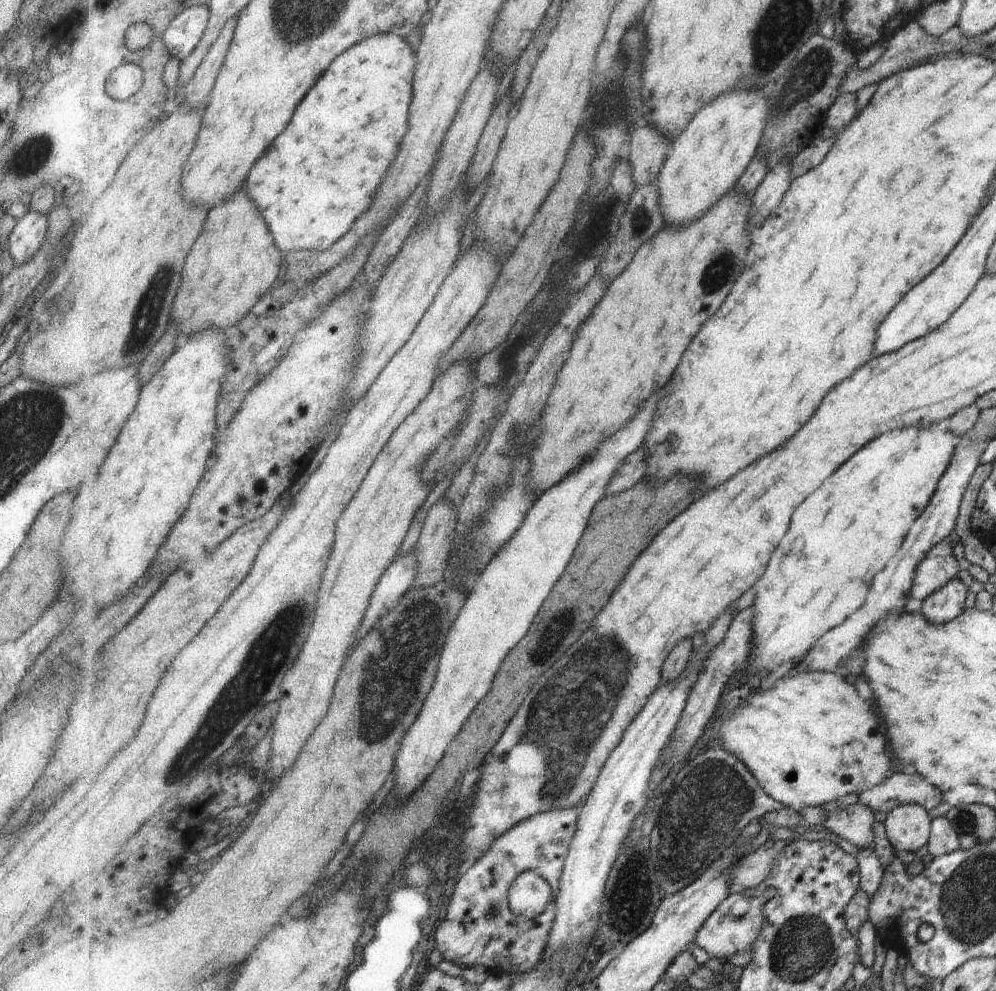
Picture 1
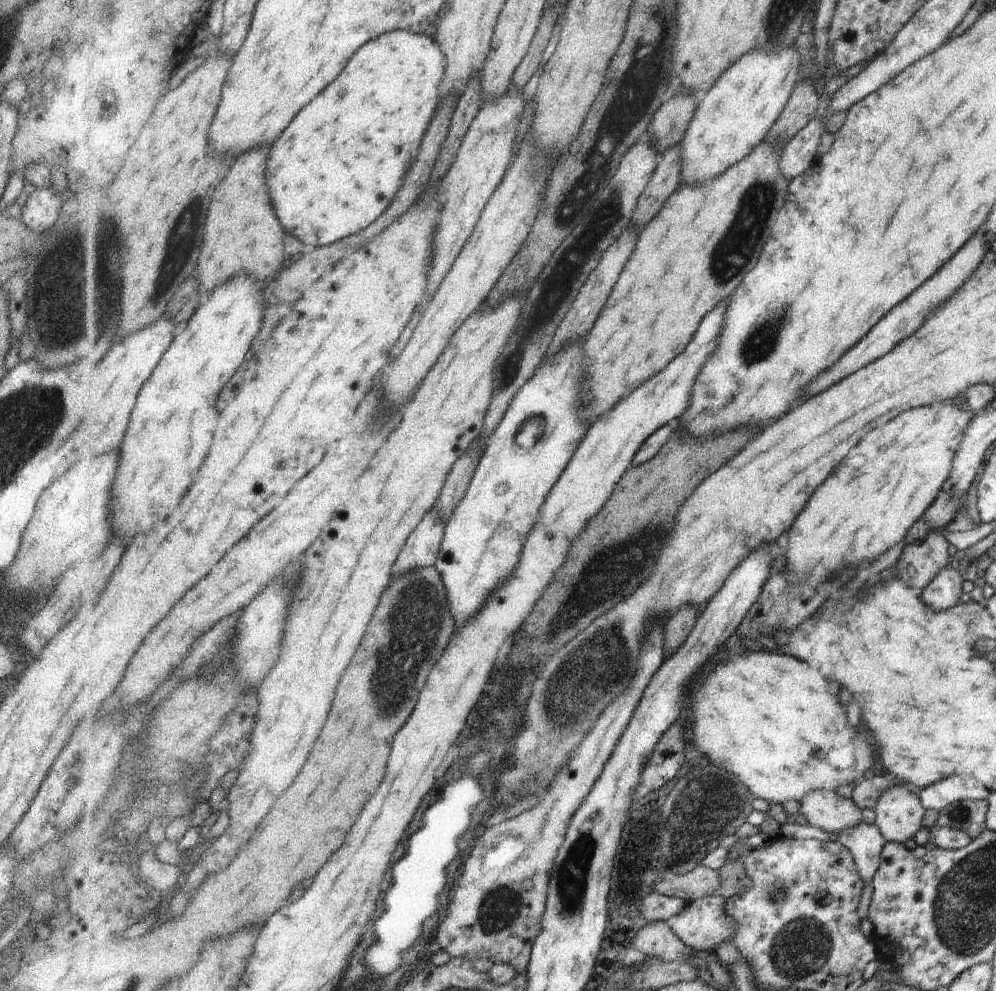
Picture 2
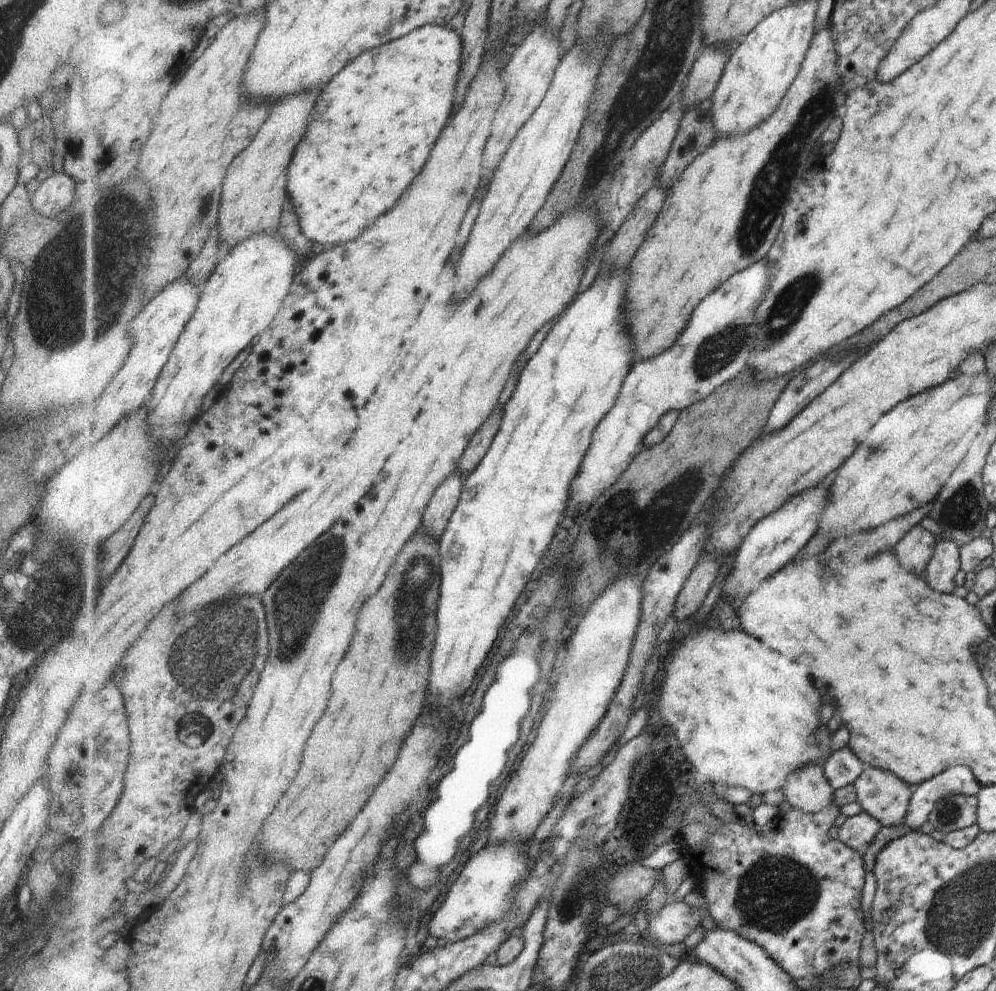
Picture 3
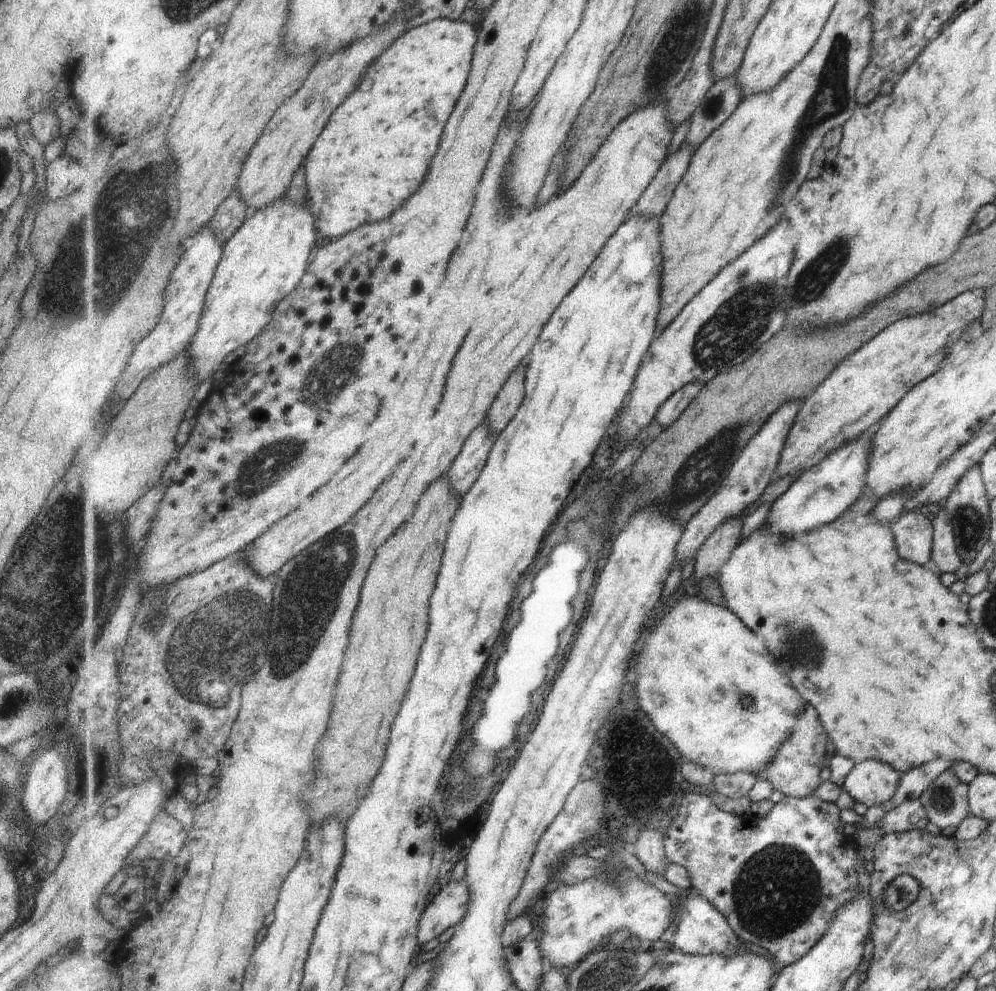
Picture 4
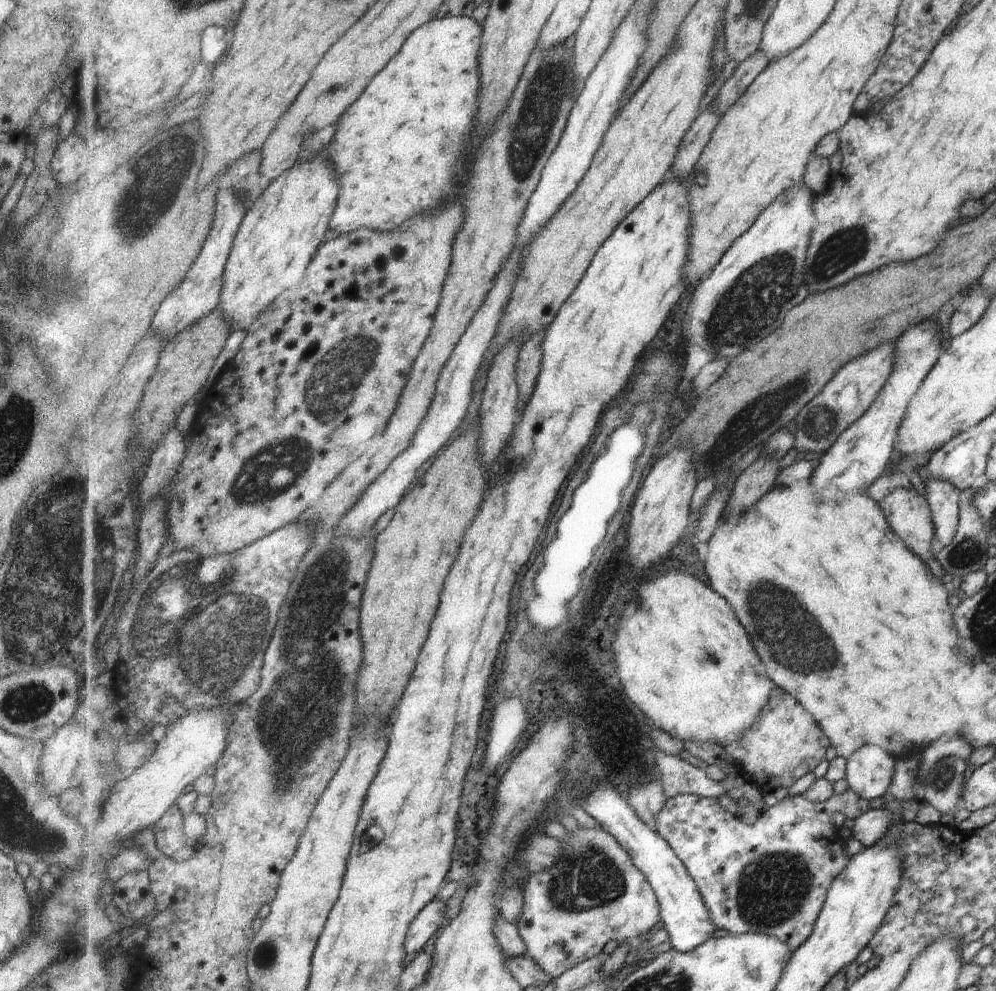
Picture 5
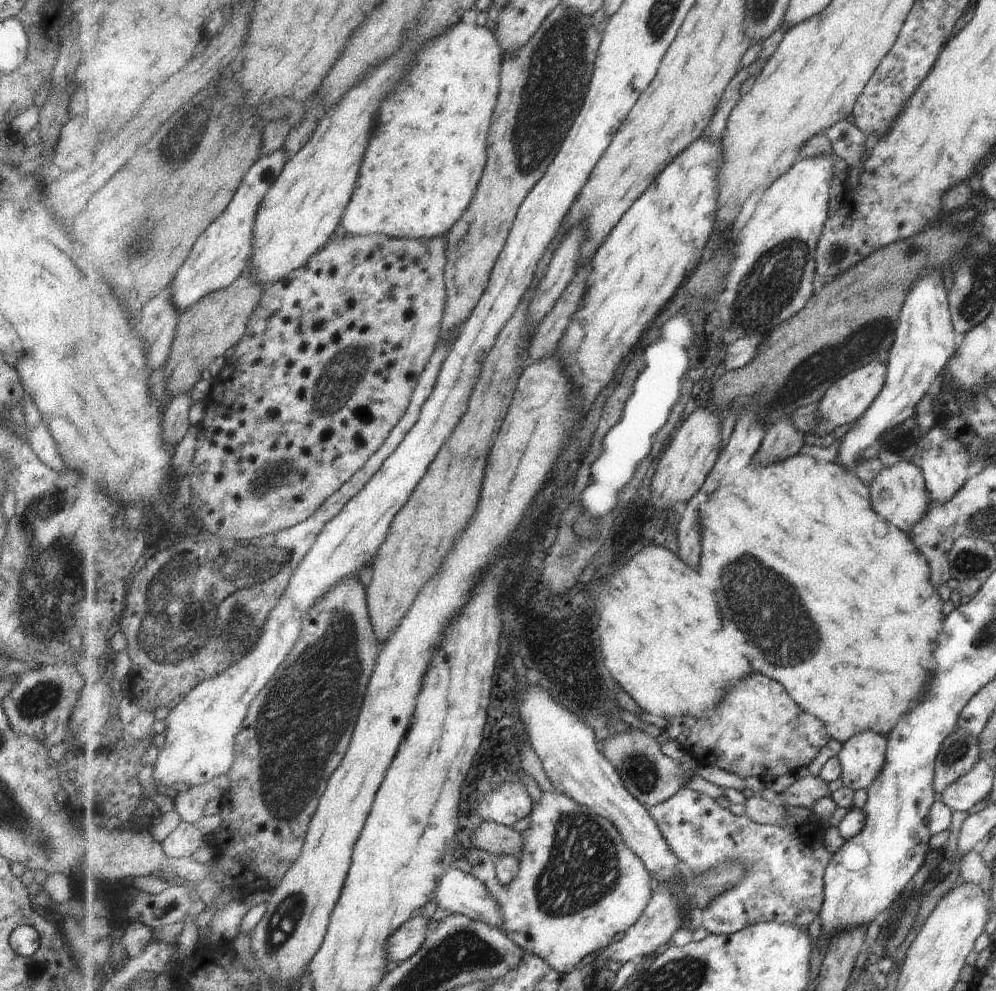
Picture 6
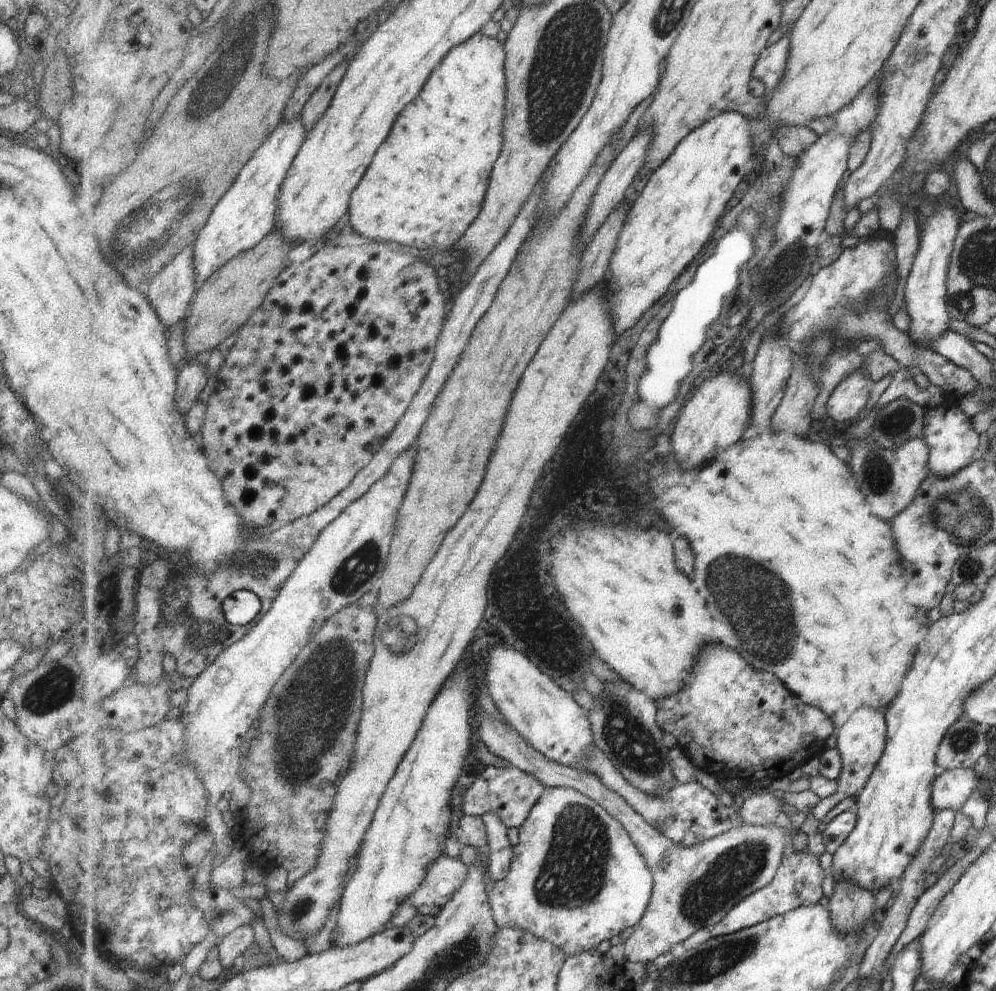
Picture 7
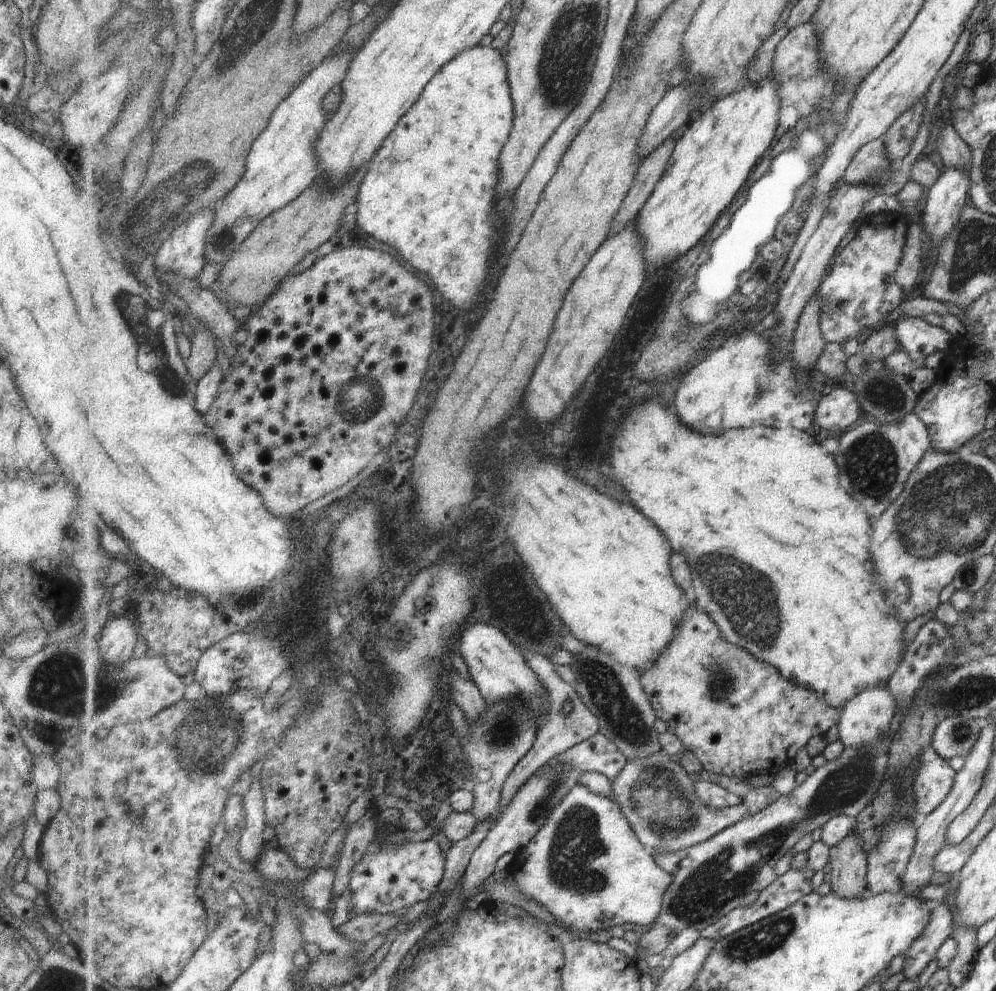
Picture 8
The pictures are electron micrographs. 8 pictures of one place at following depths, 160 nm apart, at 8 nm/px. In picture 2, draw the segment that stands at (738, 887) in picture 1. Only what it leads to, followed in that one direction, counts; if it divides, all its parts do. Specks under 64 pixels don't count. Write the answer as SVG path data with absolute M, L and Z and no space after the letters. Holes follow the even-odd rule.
M699 866L686 875L663 874L663 882L655 884L655 892L665 896L695 901L709 895L715 895L721 886L721 877L717 869Z

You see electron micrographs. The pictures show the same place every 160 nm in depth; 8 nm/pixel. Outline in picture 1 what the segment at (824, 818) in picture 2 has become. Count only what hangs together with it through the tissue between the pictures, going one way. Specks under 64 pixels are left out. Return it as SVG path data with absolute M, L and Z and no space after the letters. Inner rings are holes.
M835 801L823 807L827 811L827 819L822 824L828 830L859 849L874 846L876 816L870 808L857 804L841 809Z

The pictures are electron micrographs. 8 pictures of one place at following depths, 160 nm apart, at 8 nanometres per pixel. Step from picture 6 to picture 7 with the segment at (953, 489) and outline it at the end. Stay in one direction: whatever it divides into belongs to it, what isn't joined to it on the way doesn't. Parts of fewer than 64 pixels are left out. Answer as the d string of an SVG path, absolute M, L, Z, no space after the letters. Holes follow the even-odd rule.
M945 394L945 397L938 407L924 409L920 436L929 447L927 466L930 467L931 474L939 478L950 477L965 468L971 461L973 452L979 446L978 434L972 430L969 417L959 409L958 399L948 398L948 394Z

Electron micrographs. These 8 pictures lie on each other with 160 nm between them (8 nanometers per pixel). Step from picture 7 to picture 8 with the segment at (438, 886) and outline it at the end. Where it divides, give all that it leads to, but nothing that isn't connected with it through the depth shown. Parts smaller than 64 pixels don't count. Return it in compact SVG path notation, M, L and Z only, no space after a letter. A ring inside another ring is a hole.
M433 839L387 850L379 850L379 844L381 840L373 840L363 859L349 874L347 884L351 888L353 905L351 918L370 912L397 912L401 908L411 908L419 902L429 901L446 874L446 853Z

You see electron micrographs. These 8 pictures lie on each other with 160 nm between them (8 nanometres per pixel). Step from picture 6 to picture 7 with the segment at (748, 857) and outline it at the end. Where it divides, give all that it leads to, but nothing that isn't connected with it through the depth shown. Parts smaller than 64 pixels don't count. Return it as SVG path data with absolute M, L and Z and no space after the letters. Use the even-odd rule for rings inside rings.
M599 747L590 749L590 762L588 770L595 773L599 778L615 792L618 792L638 813L654 826L663 836L670 838L673 842L684 847L692 847L720 834L727 833L731 829L744 825L741 814L734 806L723 806L723 802L705 786L697 781L689 784L678 783L671 793L664 797L646 795L638 788L635 788L624 776L615 768L612 760ZM789 841L782 862L773 882L764 889L754 892L749 898L743 899L733 910L730 910L729 914L710 931L712 937L736 933L799 907L812 907L819 904L819 900L823 898L823 882L828 872L821 868L819 857L806 848L802 851L795 850Z

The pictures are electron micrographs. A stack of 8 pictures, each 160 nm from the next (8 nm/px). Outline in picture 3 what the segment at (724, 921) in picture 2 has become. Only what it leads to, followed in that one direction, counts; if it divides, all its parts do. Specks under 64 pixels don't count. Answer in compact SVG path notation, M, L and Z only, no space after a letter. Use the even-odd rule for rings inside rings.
M669 901L656 915L647 916L648 933L659 945L681 944L701 924L701 908L692 907L684 901Z

